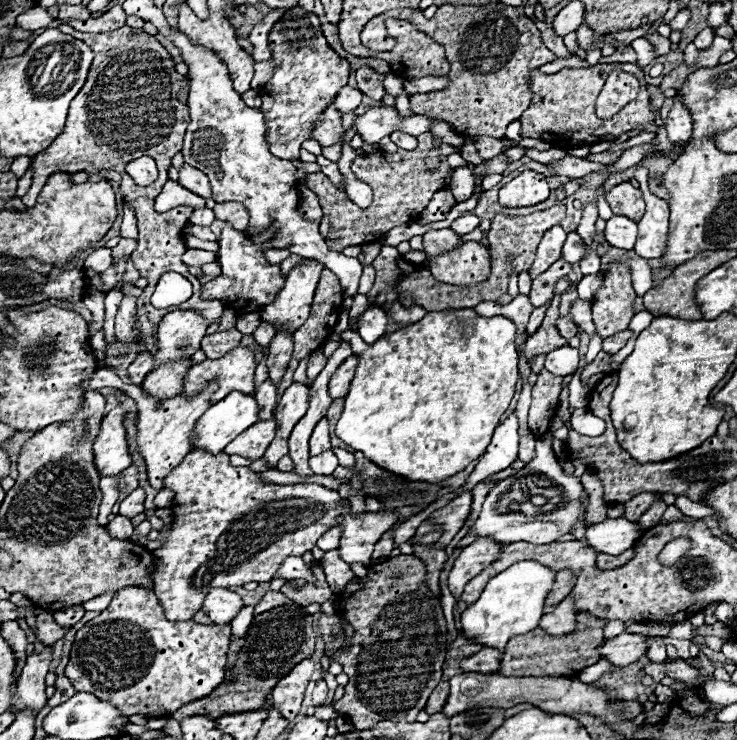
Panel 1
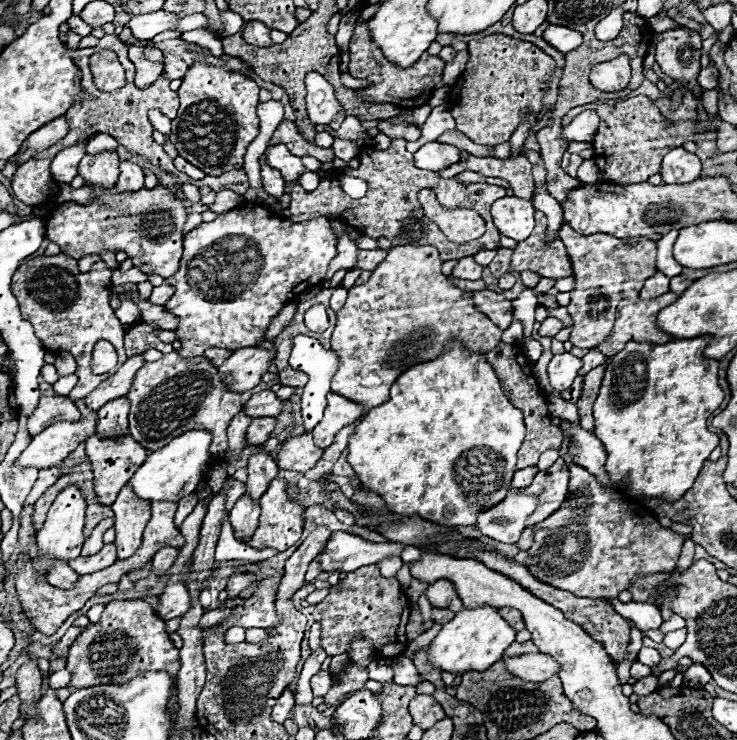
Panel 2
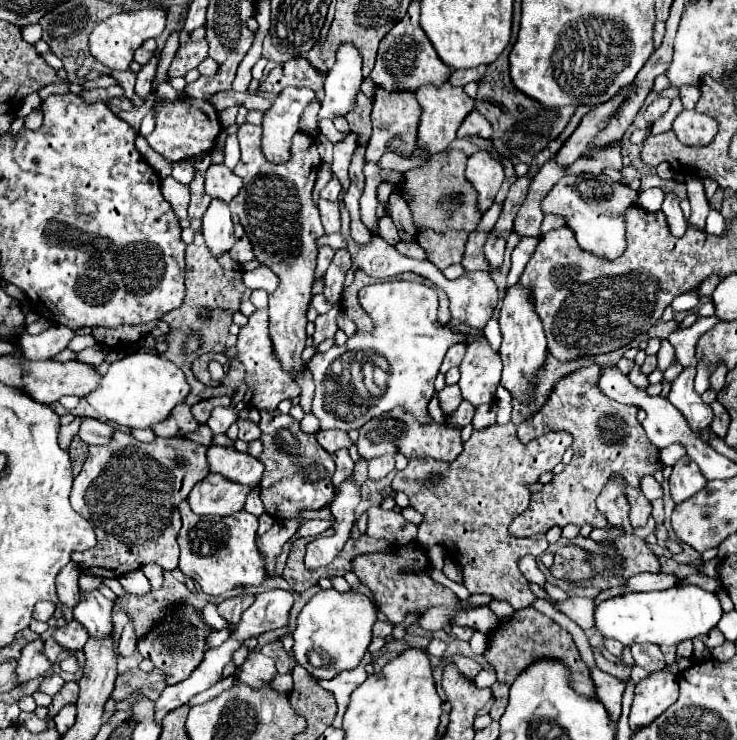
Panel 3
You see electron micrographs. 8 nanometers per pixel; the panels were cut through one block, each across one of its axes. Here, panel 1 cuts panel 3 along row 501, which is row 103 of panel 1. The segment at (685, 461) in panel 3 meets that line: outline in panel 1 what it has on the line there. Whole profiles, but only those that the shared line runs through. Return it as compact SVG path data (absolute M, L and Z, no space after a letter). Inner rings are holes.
M674 96L674 106L668 112L666 118L666 130L668 130L668 138L672 144L684 144L690 136L692 136L692 114L690 110L684 106L682 96Z

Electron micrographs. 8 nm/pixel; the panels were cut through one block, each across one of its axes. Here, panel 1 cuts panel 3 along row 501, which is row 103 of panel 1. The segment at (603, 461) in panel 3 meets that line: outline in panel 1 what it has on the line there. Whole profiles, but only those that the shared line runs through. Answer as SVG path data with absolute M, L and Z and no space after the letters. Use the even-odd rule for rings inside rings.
M614 62L614 64L598 64L598 66L589 68L562 68L560 72L550 74L550 76L546 76L536 69L532 74L530 86L534 90L534 98L532 98L528 110L520 116L524 138L540 138L540 140L552 142L564 150L572 150L582 144L596 144L596 142L604 140L606 136L618 138L638 126L654 124L654 112L648 108L650 92L648 92L648 84L644 80L644 70L638 68L636 64ZM612 70L624 70L624 72L634 74L640 80L640 92L638 92L636 100L626 104L618 114L614 114L608 120L602 120L596 116L594 106L596 106L596 98L602 90L602 82L608 78L608 74Z

